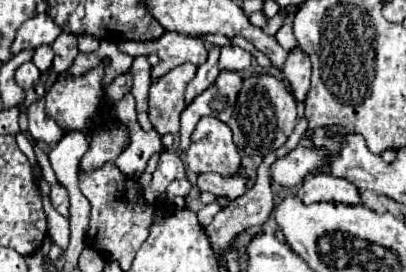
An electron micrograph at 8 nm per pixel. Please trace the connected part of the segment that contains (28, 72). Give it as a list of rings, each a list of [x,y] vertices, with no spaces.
[[[24,62],[24,64],[16,70],[16,84],[18,84],[20,88],[24,88],[24,90],[32,88],[38,78],[40,78],[40,72],[38,72],[38,68],[36,68],[32,62]]]

